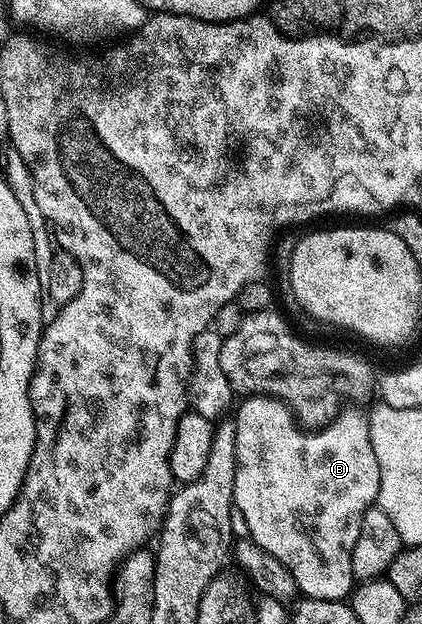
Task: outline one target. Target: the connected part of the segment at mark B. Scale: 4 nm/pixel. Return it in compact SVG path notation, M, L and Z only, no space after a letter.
M246 396L243 404L237 405L238 416L233 417L236 426L236 482L234 483L234 507L244 514L244 522L248 522L249 539L255 540L272 558L280 558L284 566L296 578L296 586L303 597L312 600L345 601L355 587L354 571L352 570L352 550L356 546L356 538L360 538L360 522L364 522L364 514L369 508L375 507L380 490L380 466L376 462L376 454L372 454L372 438L370 437L370 421L358 410L344 410L325 428L303 430L294 413L280 400L271 396Z

